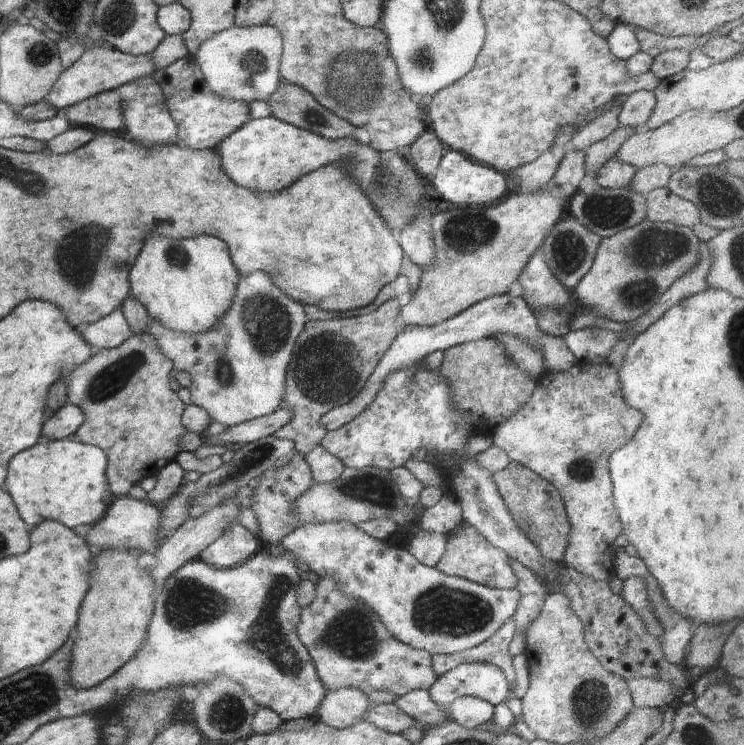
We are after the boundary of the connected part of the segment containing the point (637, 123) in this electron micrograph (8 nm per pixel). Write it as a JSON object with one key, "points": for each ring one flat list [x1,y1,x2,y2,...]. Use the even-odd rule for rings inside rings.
{"points":[[640,90,622,99,618,126,628,126,634,130,643,130,656,106,656,96,653,91]]}

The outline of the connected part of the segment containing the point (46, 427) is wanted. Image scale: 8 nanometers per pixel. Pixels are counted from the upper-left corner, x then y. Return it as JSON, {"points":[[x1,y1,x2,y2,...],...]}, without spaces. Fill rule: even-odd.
{"points":[[67,404,58,408,46,420,48,422,43,422,40,432,42,437,48,440,68,439,68,436,75,434,84,423,84,414,78,406]]}

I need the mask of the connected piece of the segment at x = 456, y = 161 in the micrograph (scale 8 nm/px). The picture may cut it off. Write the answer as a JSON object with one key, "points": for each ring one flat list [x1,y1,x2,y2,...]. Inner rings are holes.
{"points":[[446,149,438,164,436,175,430,179,434,188,442,194,440,198,444,198,458,207,476,207,479,204,492,205,492,202,500,200,502,196,507,194,504,174,487,165,477,163,452,149]]}

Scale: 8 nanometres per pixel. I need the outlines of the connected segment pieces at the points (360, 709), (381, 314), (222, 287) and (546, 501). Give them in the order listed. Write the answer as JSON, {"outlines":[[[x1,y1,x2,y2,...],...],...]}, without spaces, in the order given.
{"outlines":[[[338,688,326,693,318,706,317,717,321,722,336,729,348,728,365,719,370,701,360,690]],[[393,299,364,316,310,320,298,336,285,378,283,406,291,412,290,422,272,436,290,440,294,451,302,452,302,456,310,452,310,448,321,445,327,432,320,424,320,416,354,400,362,392,366,380,404,328,398,316,400,308,399,301]],[[196,234,190,238,186,236,178,239,148,236,144,242,144,248,136,258,134,267,130,270,128,280,131,294,142,303,151,318,162,322,170,330,196,334,196,332,206,332,213,328,214,324,217,324,218,320,228,312,230,304,234,302,240,275,230,260,228,246,214,236]],[[511,461,507,468,493,474,494,484,518,529,538,548,540,554,553,563,563,563,569,542,570,524,564,500,554,487,526,466]]]}

